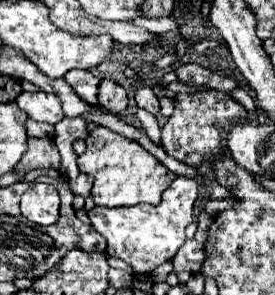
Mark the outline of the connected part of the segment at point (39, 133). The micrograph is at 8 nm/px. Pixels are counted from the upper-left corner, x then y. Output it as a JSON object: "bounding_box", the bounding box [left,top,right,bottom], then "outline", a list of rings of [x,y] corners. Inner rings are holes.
{"bounding_box":[25,119,54,138],"outline":[[[27,119],[25,122],[25,128],[27,131],[28,137],[36,137],[36,138],[43,138],[43,137],[50,137],[54,138],[54,126],[47,124],[36,122],[32,119]]]}

